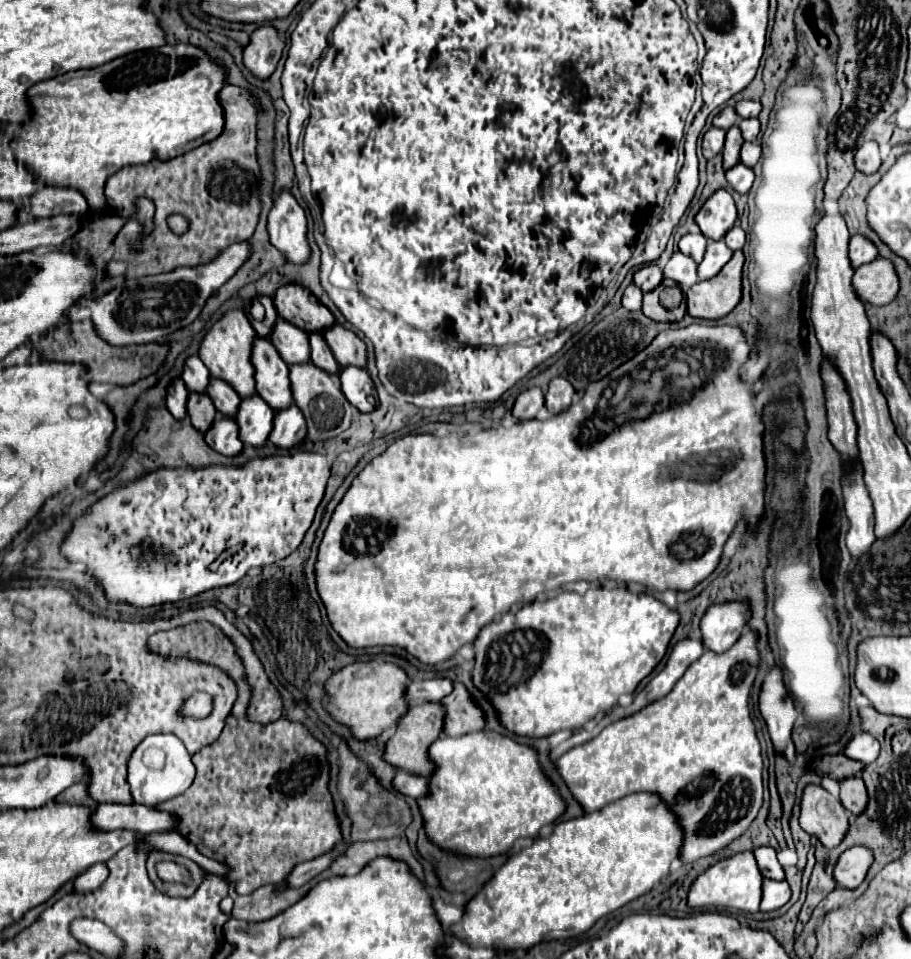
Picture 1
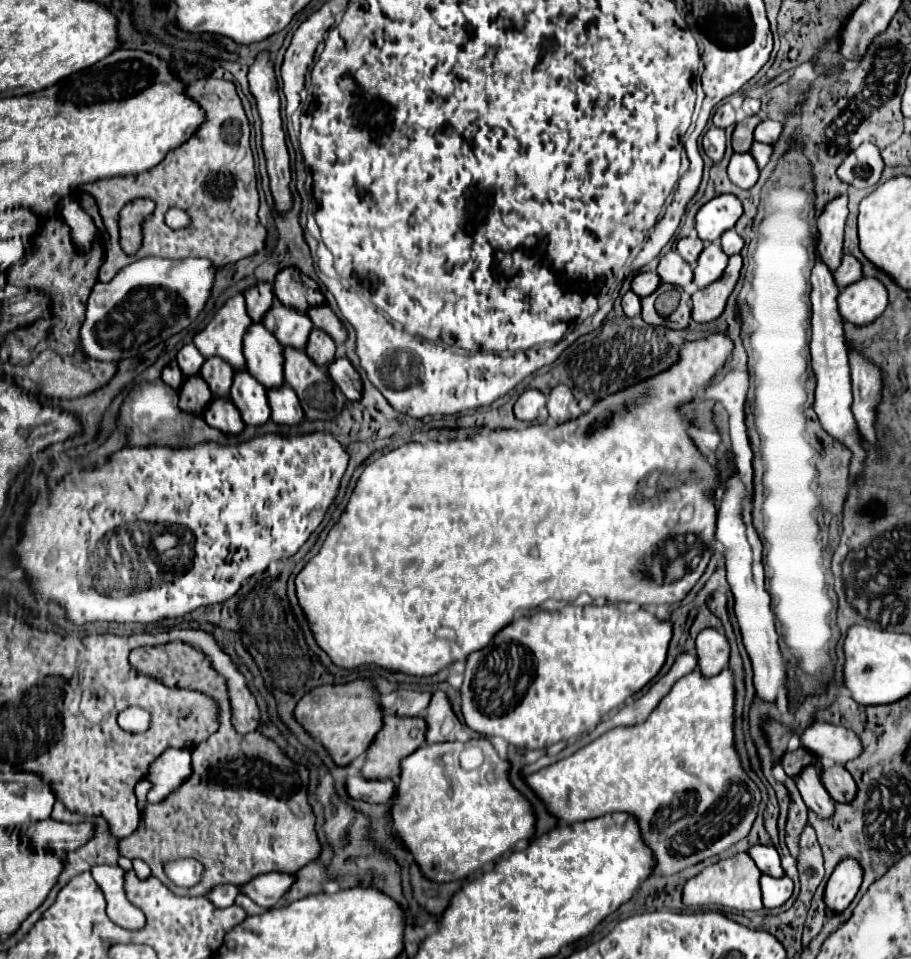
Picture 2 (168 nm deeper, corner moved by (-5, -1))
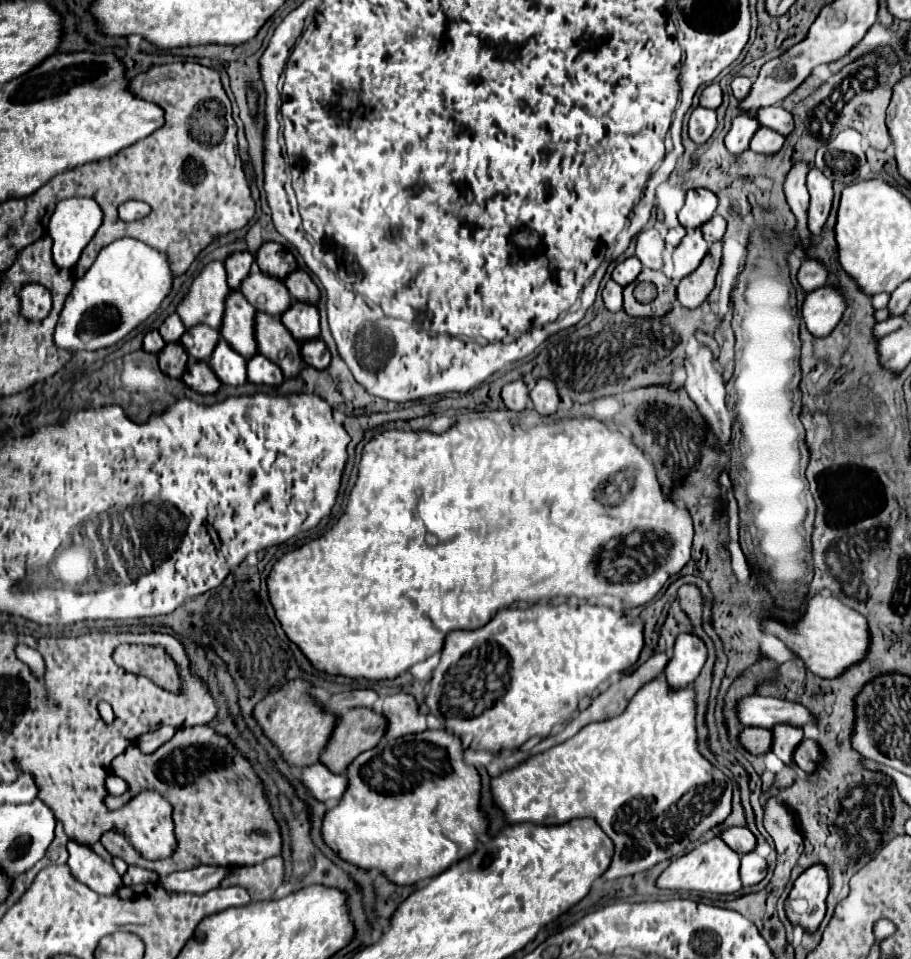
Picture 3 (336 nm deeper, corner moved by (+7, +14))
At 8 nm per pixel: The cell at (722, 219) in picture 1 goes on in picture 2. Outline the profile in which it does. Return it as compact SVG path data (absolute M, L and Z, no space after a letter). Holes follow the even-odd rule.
M720 195L708 201L696 215L696 229L702 241L716 241L736 225L742 215L742 203L736 195Z

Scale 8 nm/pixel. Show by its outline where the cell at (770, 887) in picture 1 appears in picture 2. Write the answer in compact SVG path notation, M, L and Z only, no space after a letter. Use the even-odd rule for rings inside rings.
M770 875L760 877L760 887L762 887L762 901L766 909L776 909L782 907L790 897L792 897L792 881L788 877L774 879Z

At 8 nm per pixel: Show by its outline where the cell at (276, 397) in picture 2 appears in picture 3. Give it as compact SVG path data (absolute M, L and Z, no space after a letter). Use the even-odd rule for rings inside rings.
M254 354L248 360L248 380L254 384L268 384L268 386L278 386L284 380L282 370L266 360L266 356L262 354Z

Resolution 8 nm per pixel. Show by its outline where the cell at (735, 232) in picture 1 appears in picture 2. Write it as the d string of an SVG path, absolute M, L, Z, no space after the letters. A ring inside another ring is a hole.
M728 229L728 231L722 235L722 249L724 249L726 255L740 253L742 247L744 247L744 239L742 239L734 229Z

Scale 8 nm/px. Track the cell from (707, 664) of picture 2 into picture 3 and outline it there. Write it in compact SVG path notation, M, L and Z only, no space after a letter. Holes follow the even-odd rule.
M680 634L674 644L674 654L666 664L664 676L674 690L690 686L706 662L706 646L694 634Z

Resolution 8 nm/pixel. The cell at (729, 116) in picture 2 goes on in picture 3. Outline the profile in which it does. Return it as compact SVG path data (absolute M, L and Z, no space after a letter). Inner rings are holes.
M708 84L704 90L702 90L702 96L700 96L700 106L704 108L718 108L722 104L722 90L718 84Z

